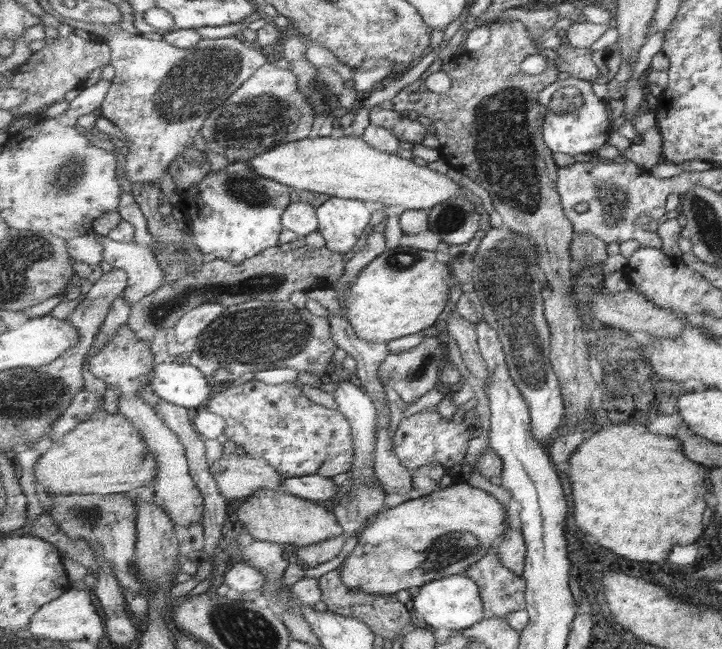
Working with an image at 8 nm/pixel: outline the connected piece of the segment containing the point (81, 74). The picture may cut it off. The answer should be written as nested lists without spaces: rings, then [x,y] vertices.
[[[74,33],[67,38],[59,38],[52,44],[46,44],[41,50],[19,67],[19,73],[11,80],[13,88],[27,90],[29,97],[23,105],[14,109],[15,115],[29,117],[39,114],[49,106],[65,100],[65,96],[71,90],[81,89],[83,82],[91,76],[93,70],[107,66],[112,59],[112,48],[103,43],[99,38],[92,37],[88,40],[81,40]]]

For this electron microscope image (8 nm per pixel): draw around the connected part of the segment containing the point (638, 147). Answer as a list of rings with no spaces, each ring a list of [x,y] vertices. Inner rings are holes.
[[[659,127],[651,128],[644,133],[639,144],[632,144],[620,152],[625,159],[638,163],[647,169],[666,161],[663,155],[663,134]]]

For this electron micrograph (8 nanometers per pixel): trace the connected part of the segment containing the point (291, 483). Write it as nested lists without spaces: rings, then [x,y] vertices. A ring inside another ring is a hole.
[[[310,475],[303,477],[284,478],[278,491],[285,494],[291,494],[308,501],[323,503],[335,499],[338,494],[338,488],[332,478],[322,475]]]

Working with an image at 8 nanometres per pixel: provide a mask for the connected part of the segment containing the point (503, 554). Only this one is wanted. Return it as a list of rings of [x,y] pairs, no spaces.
[[[509,527],[503,540],[497,543],[497,548],[503,565],[514,571],[515,574],[522,576],[528,551],[523,531]]]

